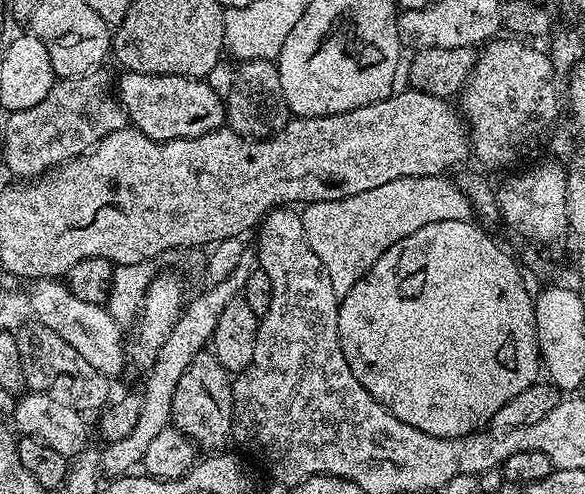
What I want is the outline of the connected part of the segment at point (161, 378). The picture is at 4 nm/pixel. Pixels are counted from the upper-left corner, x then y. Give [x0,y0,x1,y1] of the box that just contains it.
[100,247,258,478]

